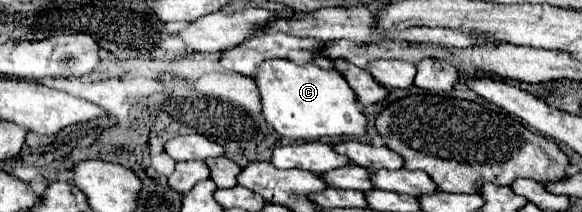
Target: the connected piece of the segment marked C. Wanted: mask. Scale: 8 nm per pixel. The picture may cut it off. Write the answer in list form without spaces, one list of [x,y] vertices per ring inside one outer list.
[[[267,59],[253,79],[259,89],[265,121],[291,141],[317,141],[321,137],[365,133],[367,121],[357,105],[355,93],[335,69],[321,69],[315,63],[295,65],[287,59]]]

